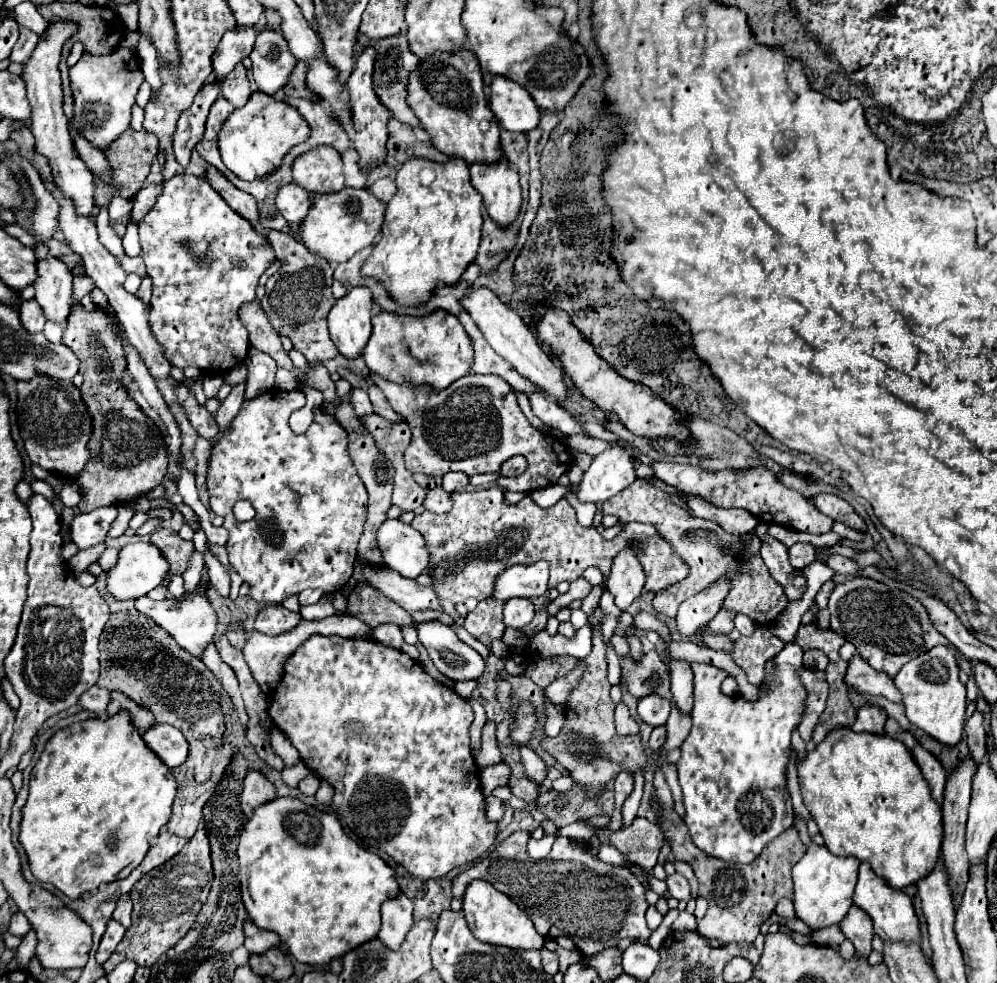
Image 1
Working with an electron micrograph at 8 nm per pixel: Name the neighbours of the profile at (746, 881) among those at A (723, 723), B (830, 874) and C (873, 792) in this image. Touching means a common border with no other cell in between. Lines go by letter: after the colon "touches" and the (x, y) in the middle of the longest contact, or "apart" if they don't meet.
A: touches (723, 859)
B: touches (791, 873)
C: apart

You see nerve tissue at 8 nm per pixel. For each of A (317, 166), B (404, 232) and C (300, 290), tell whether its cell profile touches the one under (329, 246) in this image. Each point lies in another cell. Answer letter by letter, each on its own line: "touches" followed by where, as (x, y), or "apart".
A: touches (330, 192)
B: touches (381, 225)
C: touches (316, 255)

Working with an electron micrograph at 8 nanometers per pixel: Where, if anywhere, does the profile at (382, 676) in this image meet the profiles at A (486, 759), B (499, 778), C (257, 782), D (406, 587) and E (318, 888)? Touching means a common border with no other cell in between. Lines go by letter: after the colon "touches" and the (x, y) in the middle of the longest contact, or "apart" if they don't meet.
A: touches (475, 761)
B: touches (481, 783)
C: apart
D: apart
E: touches (338, 818)

